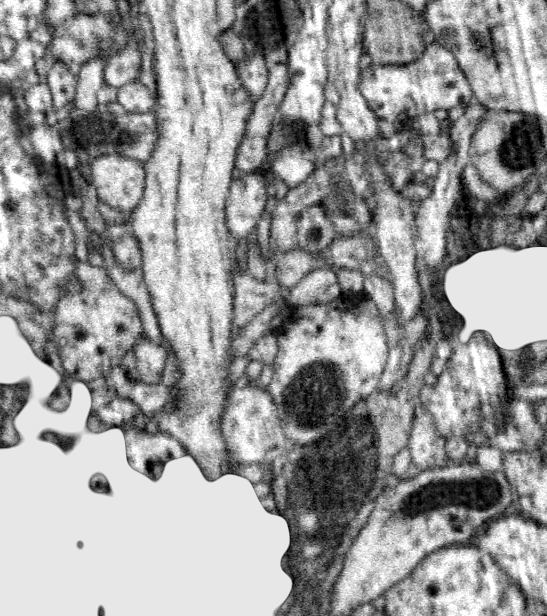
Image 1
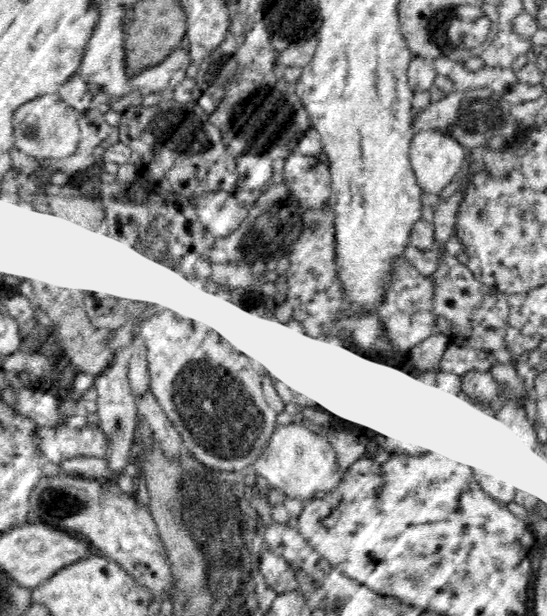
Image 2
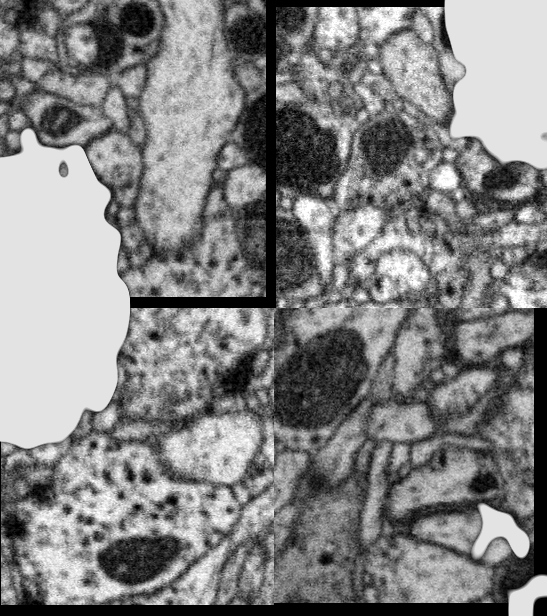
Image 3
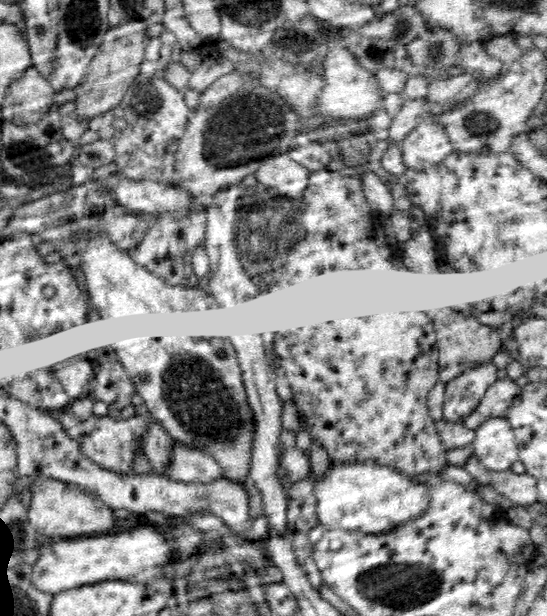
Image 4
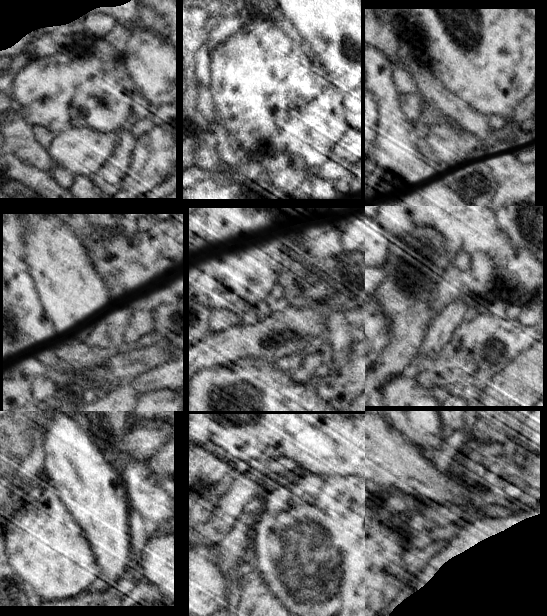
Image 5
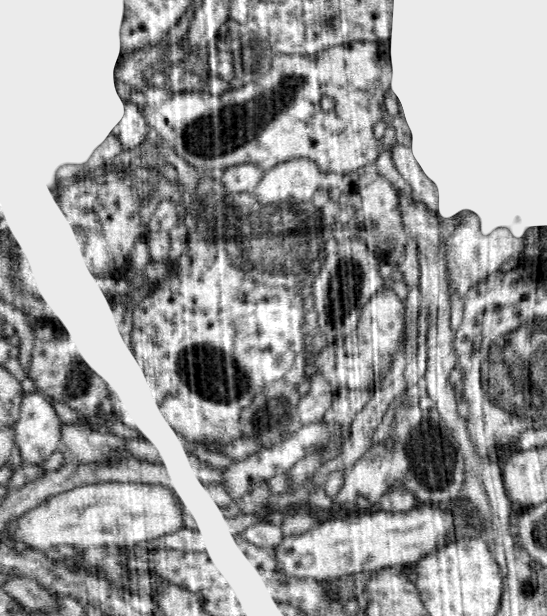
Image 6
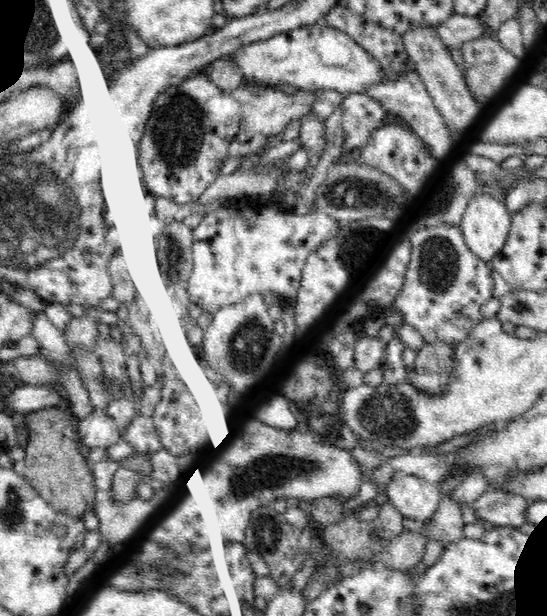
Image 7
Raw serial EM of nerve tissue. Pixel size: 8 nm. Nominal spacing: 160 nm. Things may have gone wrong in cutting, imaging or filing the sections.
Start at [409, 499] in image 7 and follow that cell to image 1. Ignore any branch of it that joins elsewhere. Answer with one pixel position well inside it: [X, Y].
[120, 181]

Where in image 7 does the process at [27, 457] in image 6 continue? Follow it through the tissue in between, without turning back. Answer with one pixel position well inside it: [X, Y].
[483, 226]

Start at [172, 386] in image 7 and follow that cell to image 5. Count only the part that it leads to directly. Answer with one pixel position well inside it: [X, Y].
[363, 341]

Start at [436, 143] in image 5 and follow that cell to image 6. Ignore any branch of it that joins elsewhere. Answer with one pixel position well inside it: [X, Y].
[216, 9]

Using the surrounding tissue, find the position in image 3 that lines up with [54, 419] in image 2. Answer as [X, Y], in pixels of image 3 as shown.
[471, 389]

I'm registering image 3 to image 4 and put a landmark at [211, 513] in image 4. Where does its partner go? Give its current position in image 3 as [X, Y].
[325, 481]

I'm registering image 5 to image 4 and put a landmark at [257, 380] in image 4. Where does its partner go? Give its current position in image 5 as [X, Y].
[222, 327]

